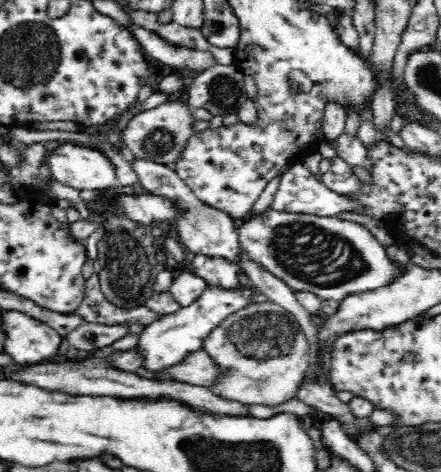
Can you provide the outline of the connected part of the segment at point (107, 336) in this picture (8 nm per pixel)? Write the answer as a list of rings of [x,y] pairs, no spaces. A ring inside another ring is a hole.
[[[83,322],[77,329],[67,335],[67,343],[73,349],[89,351],[93,355],[97,351],[103,351],[105,347],[128,334],[128,327],[121,325],[104,326],[101,324]]]

